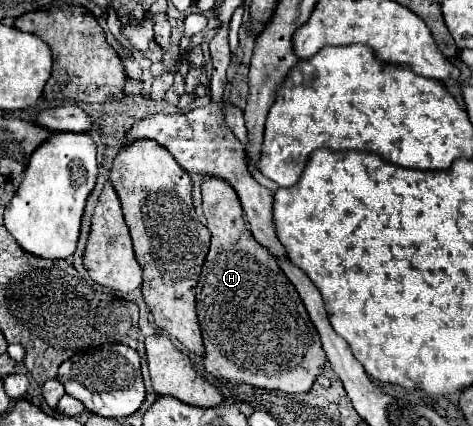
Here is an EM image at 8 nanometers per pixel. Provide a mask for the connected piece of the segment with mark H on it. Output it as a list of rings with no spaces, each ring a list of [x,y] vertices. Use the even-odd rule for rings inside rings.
[[[203,176],[201,196],[203,214],[211,232],[211,248],[197,284],[197,316],[205,344],[205,370],[211,374],[217,370],[223,382],[243,382],[255,388],[281,390],[289,394],[307,392],[323,372],[327,358],[295,286],[279,268],[277,260],[257,244],[253,234],[245,228],[241,202],[229,182],[217,176]]]

